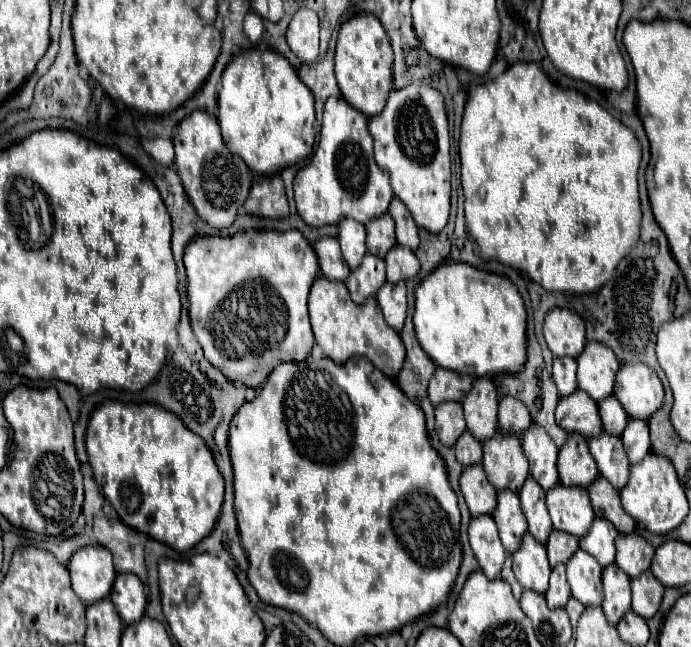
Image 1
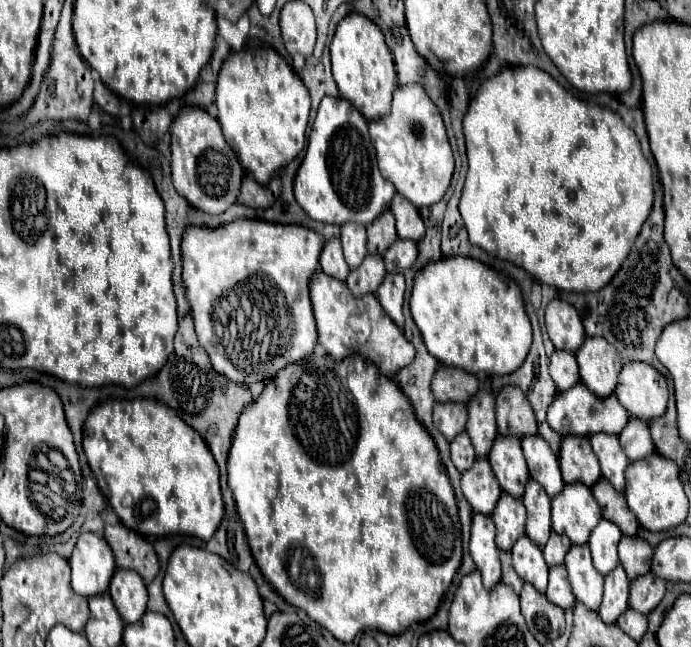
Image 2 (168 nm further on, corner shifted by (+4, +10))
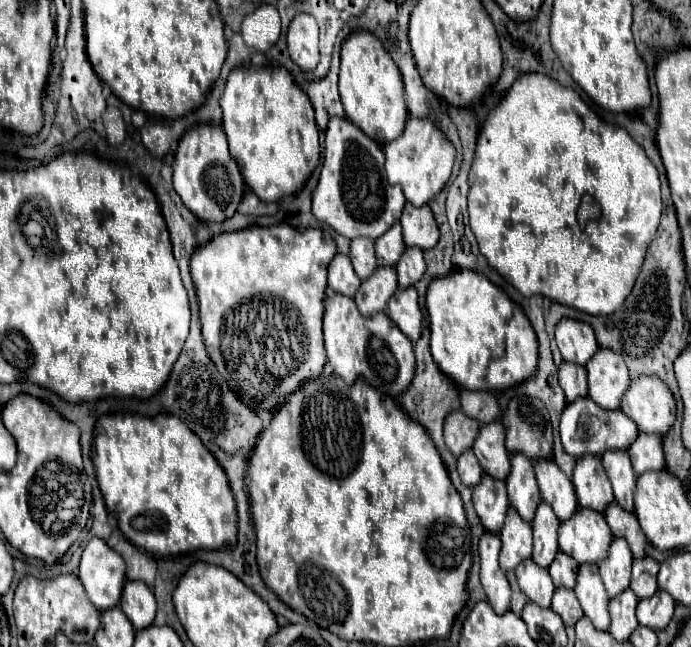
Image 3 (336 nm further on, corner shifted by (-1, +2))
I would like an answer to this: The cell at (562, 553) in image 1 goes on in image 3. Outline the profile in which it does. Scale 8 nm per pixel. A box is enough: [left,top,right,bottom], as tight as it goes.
[548,552,578,588]

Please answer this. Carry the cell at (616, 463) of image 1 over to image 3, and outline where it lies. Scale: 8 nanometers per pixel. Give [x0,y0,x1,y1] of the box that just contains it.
[600,450,636,510]

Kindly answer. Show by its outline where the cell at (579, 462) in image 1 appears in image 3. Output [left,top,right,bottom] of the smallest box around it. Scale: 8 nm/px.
[572,454,614,512]

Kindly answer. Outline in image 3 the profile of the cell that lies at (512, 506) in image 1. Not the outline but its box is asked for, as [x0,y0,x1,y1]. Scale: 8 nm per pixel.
[500,508,532,572]

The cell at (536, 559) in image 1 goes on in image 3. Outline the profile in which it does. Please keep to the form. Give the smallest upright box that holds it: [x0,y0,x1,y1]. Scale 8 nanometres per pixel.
[516,558,554,608]

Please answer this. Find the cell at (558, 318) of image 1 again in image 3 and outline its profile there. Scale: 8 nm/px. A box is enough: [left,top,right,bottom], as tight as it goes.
[554,318,598,366]

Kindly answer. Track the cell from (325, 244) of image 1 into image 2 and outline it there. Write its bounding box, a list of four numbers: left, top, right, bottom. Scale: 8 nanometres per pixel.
[319,238,349,282]

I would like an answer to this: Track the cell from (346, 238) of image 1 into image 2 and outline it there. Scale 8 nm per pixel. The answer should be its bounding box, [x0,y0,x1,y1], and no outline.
[341,222,367,270]

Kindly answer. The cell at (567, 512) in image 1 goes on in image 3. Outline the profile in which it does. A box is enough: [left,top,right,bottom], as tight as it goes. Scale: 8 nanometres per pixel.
[558,508,612,564]

